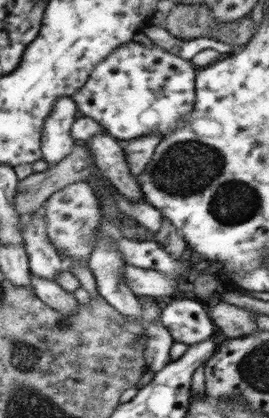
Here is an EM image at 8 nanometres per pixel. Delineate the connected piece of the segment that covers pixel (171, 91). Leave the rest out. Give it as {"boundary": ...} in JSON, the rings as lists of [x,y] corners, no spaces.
{"boundary":[[[134,41],[96,65],[84,87],[71,98],[79,116],[94,119],[104,131],[121,143],[157,132],[164,136],[184,127],[184,118],[195,101],[195,75],[199,71],[190,60],[167,53],[153,43],[144,47]]]}

